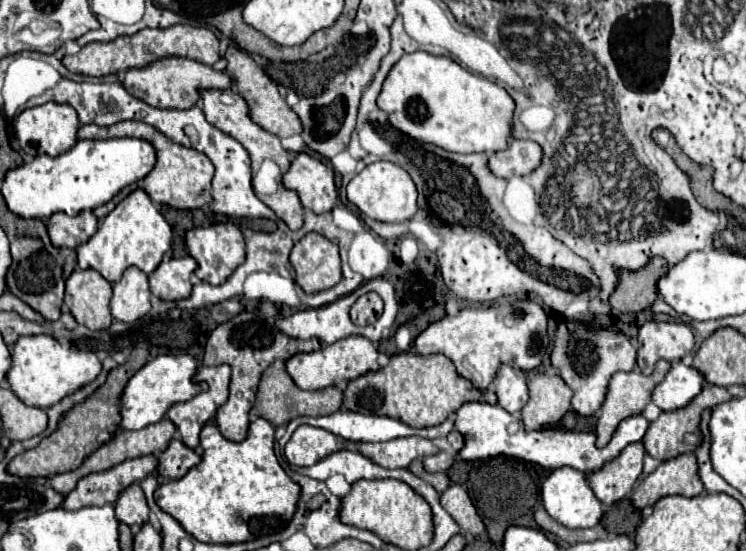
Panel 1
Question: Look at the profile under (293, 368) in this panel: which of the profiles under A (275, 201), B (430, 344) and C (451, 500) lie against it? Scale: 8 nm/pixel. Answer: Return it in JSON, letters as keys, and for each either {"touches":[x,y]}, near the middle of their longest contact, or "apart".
{"A":"apart","B":"apart","C":"apart"}

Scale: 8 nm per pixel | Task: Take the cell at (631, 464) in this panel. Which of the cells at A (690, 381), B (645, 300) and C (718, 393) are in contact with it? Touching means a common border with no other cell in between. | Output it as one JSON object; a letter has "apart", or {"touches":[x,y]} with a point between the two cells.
{"A":"apart","B":"apart","C":{"touches":[643,447]}}

